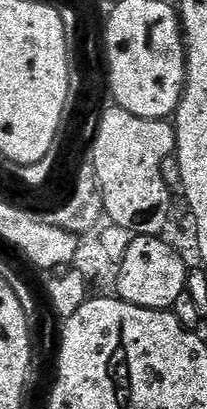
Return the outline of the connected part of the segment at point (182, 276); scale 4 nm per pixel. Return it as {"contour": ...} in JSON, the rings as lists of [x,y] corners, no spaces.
{"contour":[[[143,234],[133,236],[130,248],[116,267],[116,297],[148,310],[172,310],[179,294],[187,290],[190,267],[185,266],[181,254],[173,246],[165,243],[161,236]]]}

